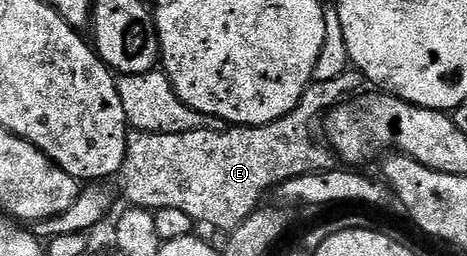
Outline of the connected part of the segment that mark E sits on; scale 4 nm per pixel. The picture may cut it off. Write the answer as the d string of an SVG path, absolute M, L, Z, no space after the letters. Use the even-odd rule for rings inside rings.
M348 68L337 78L322 78L308 85L302 100L290 113L265 126L229 126L224 131L202 130L185 134L129 133L128 155L118 175L127 205L141 206L153 212L162 208L178 208L186 212L193 223L205 221L231 232L258 209L267 190L275 191L291 178L337 169L336 151L322 137L322 119L329 110L355 95L355 90L365 85L366 79L355 68Z

